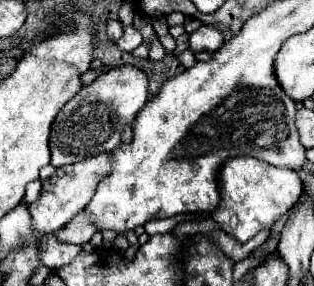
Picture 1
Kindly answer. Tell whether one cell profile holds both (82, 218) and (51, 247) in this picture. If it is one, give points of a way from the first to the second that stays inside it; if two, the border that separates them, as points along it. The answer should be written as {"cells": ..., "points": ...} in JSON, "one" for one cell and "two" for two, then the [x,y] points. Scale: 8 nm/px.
{"cells":"two","points":[[54,234],[61,242],[82,246]]}

